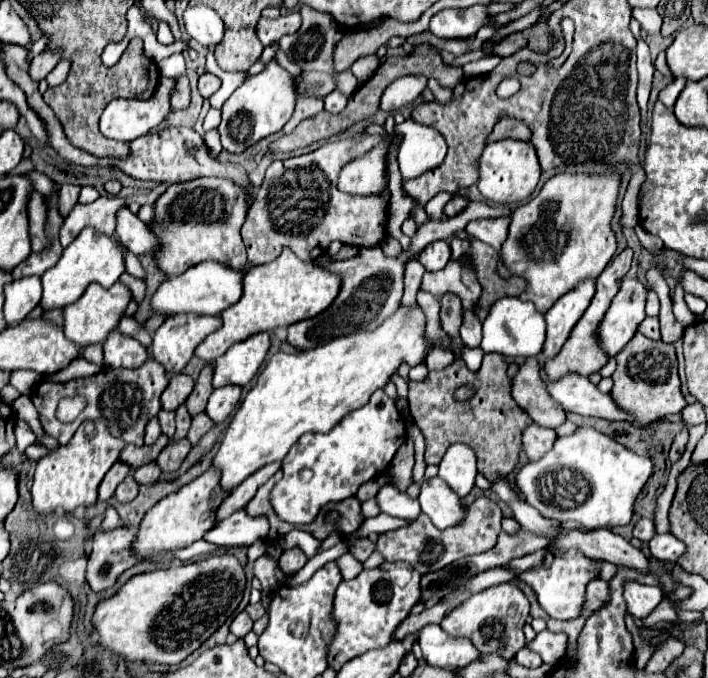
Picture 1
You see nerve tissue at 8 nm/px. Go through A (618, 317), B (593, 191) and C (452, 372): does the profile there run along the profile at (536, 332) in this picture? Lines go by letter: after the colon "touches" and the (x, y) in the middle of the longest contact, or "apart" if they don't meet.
A: apart
B: touches (533, 303)
C: touches (495, 352)

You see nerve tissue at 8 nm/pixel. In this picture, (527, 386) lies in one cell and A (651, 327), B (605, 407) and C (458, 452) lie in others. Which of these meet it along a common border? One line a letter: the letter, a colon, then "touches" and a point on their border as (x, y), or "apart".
A: apart
B: touches (552, 395)
C: apart

